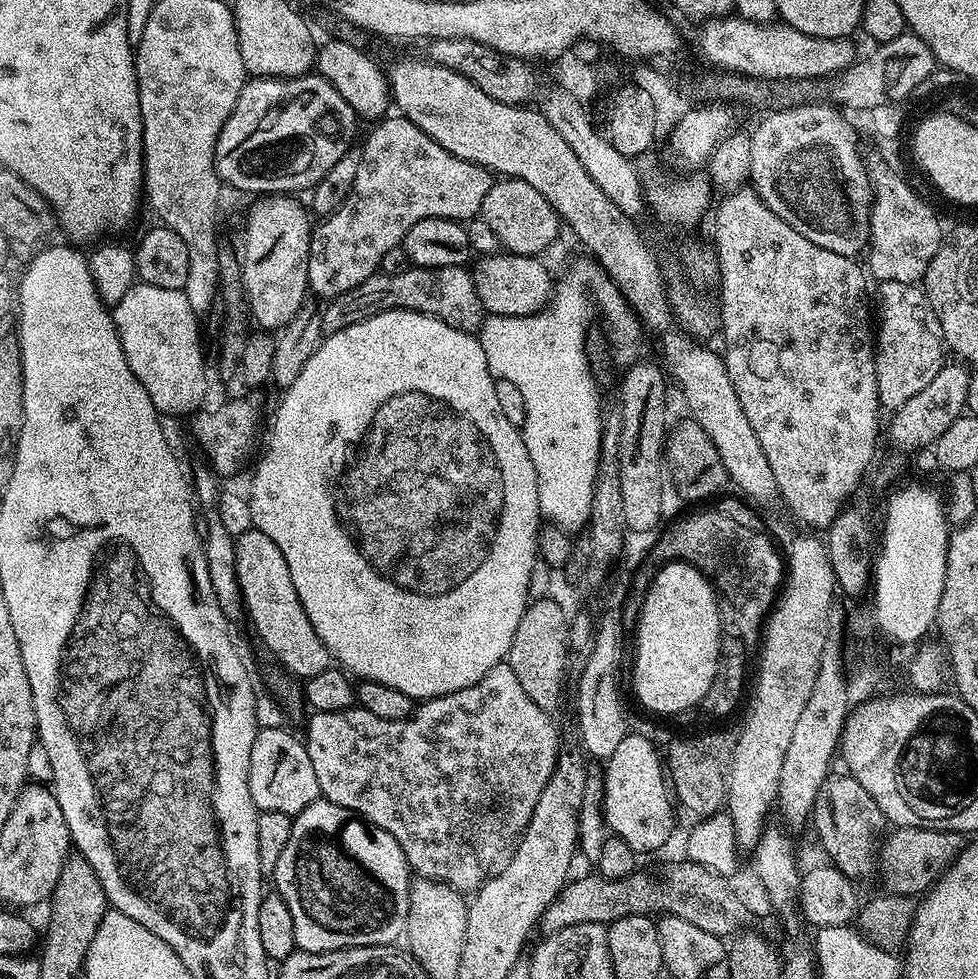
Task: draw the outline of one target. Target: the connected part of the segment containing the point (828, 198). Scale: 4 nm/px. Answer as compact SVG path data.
M794 103L780 106L756 129L751 129L750 142L750 184L755 188L762 202L782 218L790 222L798 234L810 238L814 246L834 250L853 258L859 257L868 247L868 217L872 203L872 181L869 165L864 165L860 148L856 145L856 132L845 113L831 103Z

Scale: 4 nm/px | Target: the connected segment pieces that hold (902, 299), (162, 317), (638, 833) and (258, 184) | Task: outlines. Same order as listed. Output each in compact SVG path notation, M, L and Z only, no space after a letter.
M879 281L876 288L875 378L881 413L891 416L932 382L944 365L946 345L941 320L919 285Z
M140 280L132 285L122 301L113 305L112 313L126 360L134 370L134 376L146 387L157 412L167 416L186 413L189 415L199 411L205 405L203 402L208 394L208 376L198 338L199 317L190 306L184 290L169 290Z
M629 734L614 749L602 772L604 780L604 822L611 835L622 838L637 854L656 852L672 836L674 800L666 779L662 756L644 736Z
M318 74L285 77L261 76L249 79L234 106L234 111L236 111L236 120L226 122L216 143L216 173L225 185L233 184L240 192L256 192L255 194L300 194L303 188L305 190L315 188L317 180L324 177L326 170L330 170L330 166L334 166L334 162L338 162L338 158L342 158L342 154L349 152L351 144L348 143L355 138L356 124L358 125L358 117L346 102L346 98L342 98L342 94L338 94L338 90L334 90L334 86L330 86L330 82L326 82L326 78L322 78Z

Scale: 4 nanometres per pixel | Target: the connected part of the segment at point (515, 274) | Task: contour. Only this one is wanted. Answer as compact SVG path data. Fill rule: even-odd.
M501 250L494 256L480 256L471 273L478 296L484 303L485 313L494 316L534 316L548 307L554 291L554 276L548 273L548 268L542 261L540 256L519 256L507 250Z

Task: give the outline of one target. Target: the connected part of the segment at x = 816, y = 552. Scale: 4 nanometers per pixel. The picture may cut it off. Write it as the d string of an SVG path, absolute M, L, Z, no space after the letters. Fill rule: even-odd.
M810 532L798 535L790 544L786 560L785 578L773 609L769 612L762 629L760 648L760 673L756 676L756 689L751 689L747 701L748 713L744 716L744 725L738 728L732 769L728 775L728 798L726 811L734 826L734 838L737 849L755 849L756 843L764 833L768 811L772 803L777 803L780 795L780 779L782 778L782 761L786 759L786 750L790 746L790 738L794 734L798 717L806 707L810 694L814 691L814 680L818 678L818 664L822 658L822 646L826 646L828 637L829 612L834 607L834 590L838 585L830 566L827 545L823 539L814 537Z

